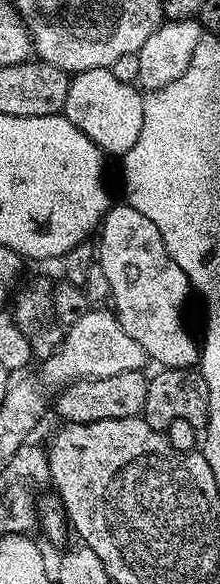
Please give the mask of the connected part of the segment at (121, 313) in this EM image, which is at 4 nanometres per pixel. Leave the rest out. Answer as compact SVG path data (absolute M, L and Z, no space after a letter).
M125 202L115 203L107 208L106 215L102 218L100 231L96 236L96 263L104 270L104 278L108 278L108 286L110 287L109 299L114 300L112 305L113 311L116 313L120 326L124 326L124 334L129 334L133 340L140 346L144 346L147 357L151 361L154 360L158 366L162 368L194 368L200 360L200 344L197 339L190 337L190 332L186 329L186 324L182 321L182 307L186 304L186 295L191 295L192 289L190 279L184 274L184 270L180 270L180 266L176 266L176 262L168 254L168 250L164 246L164 238L160 238L160 230L156 230L156 226L152 226L152 222L148 222L148 218L144 218L144 214L140 214L140 210L136 210L131 204Z

